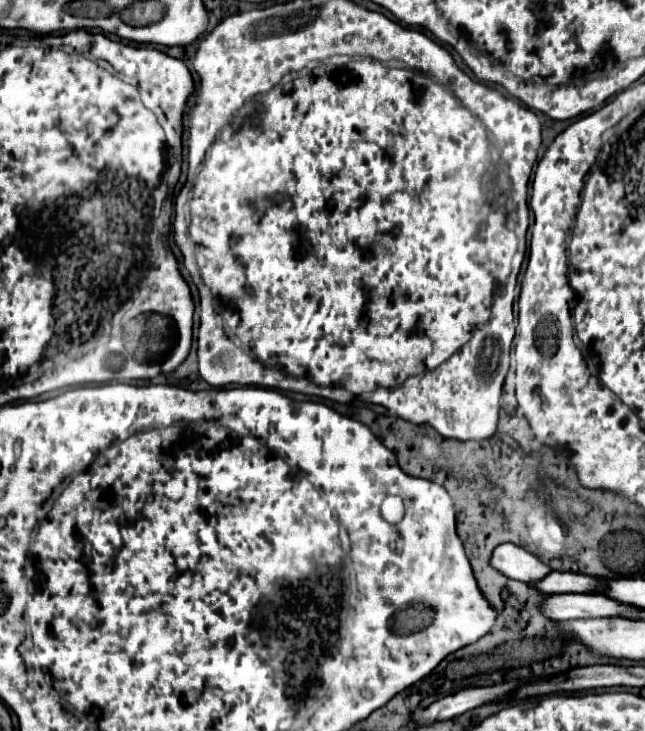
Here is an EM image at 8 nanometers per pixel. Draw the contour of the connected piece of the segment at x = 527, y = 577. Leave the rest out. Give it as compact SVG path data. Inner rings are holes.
M512 543L498 545L492 551L490 565L494 569L498 569L502 575L516 579L516 581L524 581L524 583L530 583L530 581L550 573L550 567L542 565L542 561L536 555L528 553L526 549L522 549L518 545L512 545Z

